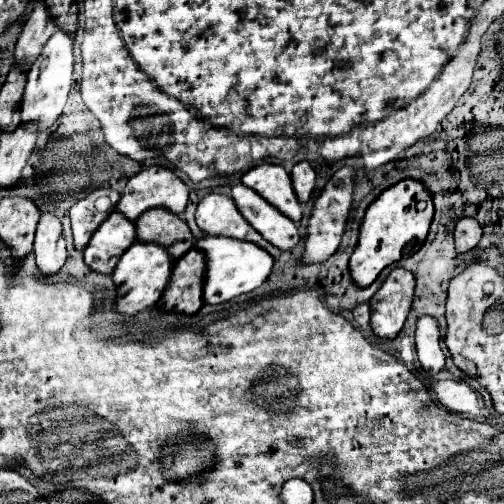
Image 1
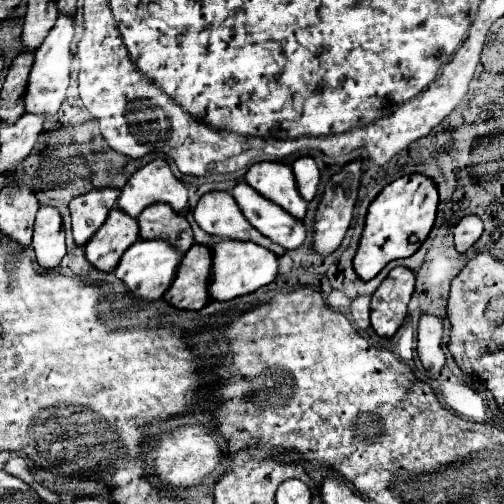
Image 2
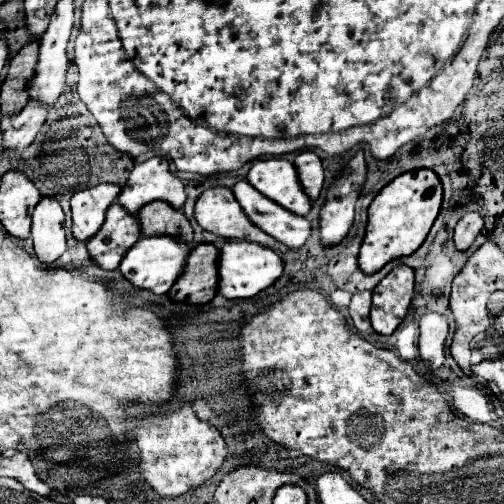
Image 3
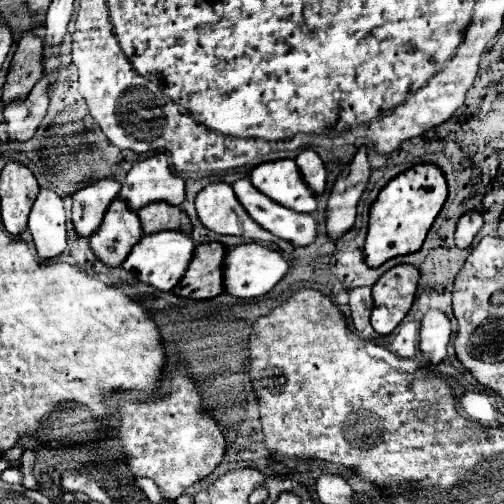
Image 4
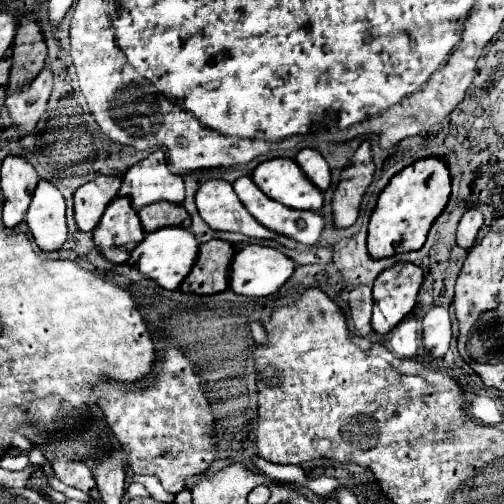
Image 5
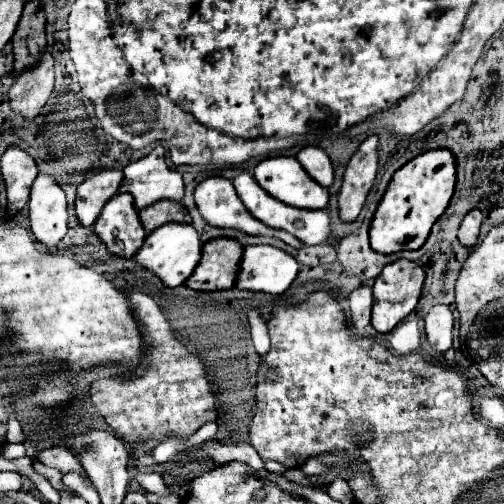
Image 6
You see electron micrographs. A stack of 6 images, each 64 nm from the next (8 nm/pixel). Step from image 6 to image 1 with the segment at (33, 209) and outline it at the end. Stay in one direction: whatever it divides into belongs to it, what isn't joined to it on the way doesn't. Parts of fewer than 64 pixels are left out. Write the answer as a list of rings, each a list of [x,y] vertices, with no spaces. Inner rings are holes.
[[[42,212],[34,240],[36,264],[42,274],[56,274],[66,262],[66,242],[62,222],[54,212]]]

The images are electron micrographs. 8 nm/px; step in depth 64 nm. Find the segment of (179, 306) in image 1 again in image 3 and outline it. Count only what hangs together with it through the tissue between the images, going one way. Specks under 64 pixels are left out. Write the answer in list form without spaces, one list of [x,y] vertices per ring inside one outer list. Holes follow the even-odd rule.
[[[196,244],[180,280],[176,280],[168,296],[176,302],[188,304],[210,302],[218,292],[218,258],[220,252],[214,244]]]

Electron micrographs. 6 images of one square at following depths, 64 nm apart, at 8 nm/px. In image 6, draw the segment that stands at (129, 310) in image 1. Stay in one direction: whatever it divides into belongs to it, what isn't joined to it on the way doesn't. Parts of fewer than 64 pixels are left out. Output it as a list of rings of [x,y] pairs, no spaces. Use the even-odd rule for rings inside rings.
[[[168,222],[154,232],[150,232],[140,248],[140,252],[134,256],[134,260],[152,270],[156,276],[162,278],[166,286],[180,286],[188,280],[188,276],[194,272],[202,256],[202,242],[198,238],[198,232],[194,230],[192,224],[180,224],[180,222]]]

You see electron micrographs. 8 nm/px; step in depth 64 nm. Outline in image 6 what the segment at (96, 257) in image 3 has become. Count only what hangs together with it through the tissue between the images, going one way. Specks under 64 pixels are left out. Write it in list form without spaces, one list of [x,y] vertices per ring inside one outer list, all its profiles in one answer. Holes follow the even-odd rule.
[[[120,192],[104,206],[102,214],[94,222],[94,232],[112,254],[124,258],[132,258],[146,238],[146,230],[138,218],[132,196]]]

